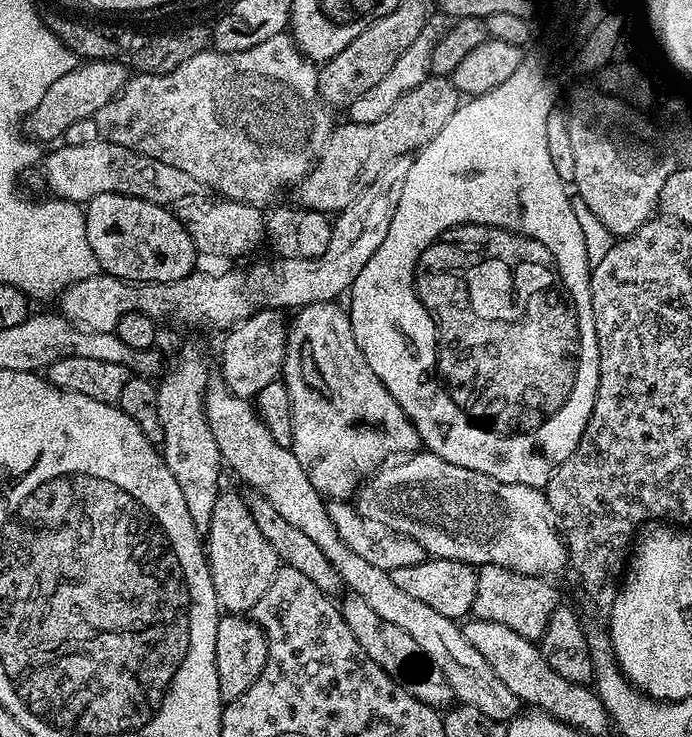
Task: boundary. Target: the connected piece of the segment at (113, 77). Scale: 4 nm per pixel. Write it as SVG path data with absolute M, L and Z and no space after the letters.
M115 59L80 62L74 70L70 70L70 74L62 74L62 78L58 78L58 82L53 82L50 90L42 94L42 102L38 102L36 109L26 117L27 135L36 142L59 141L66 126L93 119L96 112L110 98L117 96L130 79L129 69L127 67L124 69L122 65L116 63Z

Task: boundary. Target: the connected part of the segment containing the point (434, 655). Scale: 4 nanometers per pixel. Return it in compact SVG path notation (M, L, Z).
M223 386L209 387L204 393L204 413L210 422L210 430L214 430L214 442L218 442L221 461L232 467L238 479L252 487L255 495L266 498L290 526L302 530L330 558L330 566L338 570L345 589L353 596L360 596L366 606L371 606L386 622L394 622L394 626L402 626L414 642L418 642L426 655L446 674L455 699L461 704L472 704L482 714L490 714L495 720L511 721L521 711L522 701L490 670L490 662L478 654L474 646L466 640L463 627L457 621L438 614L438 610L430 610L426 602L418 602L410 594L404 593L400 587L394 586L392 573L374 566L366 558L354 554L350 546L338 534L334 522L328 513L328 504L320 491L306 478L306 470L298 463L298 458L291 448L278 446L274 442L274 434L264 424L259 411L251 399L236 396Z

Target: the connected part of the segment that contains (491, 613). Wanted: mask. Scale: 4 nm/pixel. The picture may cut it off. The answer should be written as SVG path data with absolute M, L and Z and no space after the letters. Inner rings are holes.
M485 564L476 573L478 594L474 598L472 612L477 620L489 620L510 626L527 640L536 642L548 631L548 625L558 607L556 588L551 579L542 576L527 576L502 566Z

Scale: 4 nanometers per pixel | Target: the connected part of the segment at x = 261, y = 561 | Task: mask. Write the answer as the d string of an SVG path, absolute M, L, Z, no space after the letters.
M228 490L221 491L214 502L214 514L210 514L206 533L206 555L216 597L221 609L228 614L251 613L258 598L270 590L270 582L274 582L276 571L282 567L274 554L274 546L266 540L262 530L258 530L247 499Z

